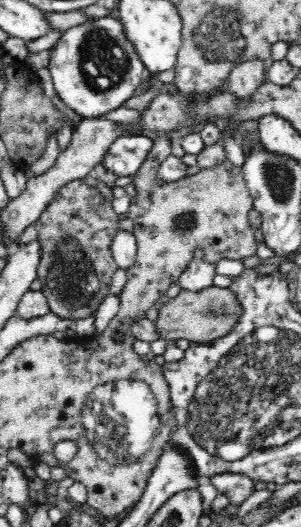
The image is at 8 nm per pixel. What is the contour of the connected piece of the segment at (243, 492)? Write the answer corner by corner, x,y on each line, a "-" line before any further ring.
220,472
212,474
208,479
218,493
226,495
236,507
255,491
254,480
242,473

